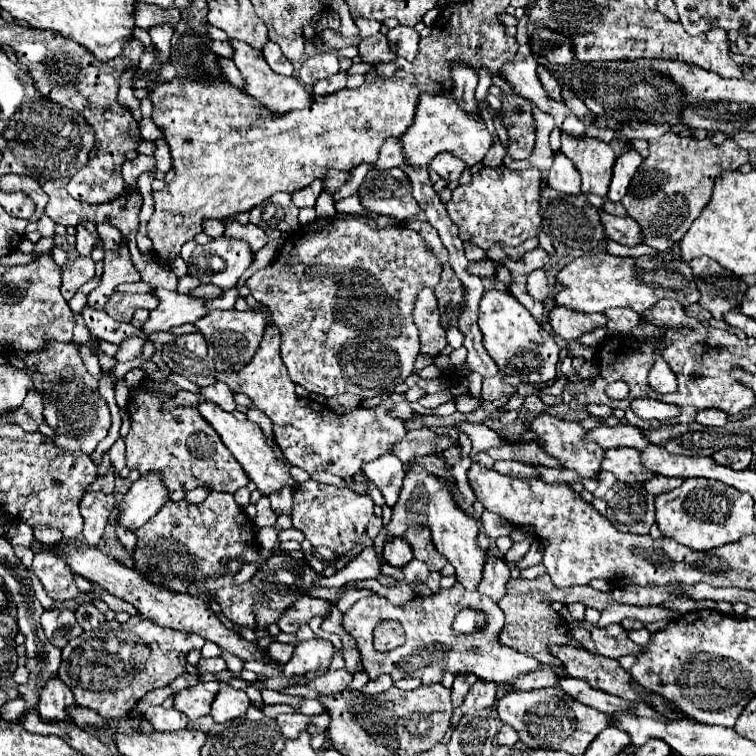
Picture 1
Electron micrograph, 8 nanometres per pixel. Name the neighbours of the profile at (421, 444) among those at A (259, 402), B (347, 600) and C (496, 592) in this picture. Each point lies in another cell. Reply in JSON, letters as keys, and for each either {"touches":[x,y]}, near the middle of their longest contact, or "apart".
{"A":{"touches":[398,443]},"B":"apart","C":"apart"}

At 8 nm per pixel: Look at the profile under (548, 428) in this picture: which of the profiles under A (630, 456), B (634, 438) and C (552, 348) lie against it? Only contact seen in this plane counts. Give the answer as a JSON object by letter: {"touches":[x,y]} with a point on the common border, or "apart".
{"A":{"touches":[601,459]},"B":{"touches":[592,441]},"C":"apart"}

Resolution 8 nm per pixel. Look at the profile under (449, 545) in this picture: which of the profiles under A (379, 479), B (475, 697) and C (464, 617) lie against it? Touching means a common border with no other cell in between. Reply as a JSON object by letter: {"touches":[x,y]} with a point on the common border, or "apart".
{"A":{"touches":[401,488]},"B":{"touches":[466,588]},"C":"apart"}

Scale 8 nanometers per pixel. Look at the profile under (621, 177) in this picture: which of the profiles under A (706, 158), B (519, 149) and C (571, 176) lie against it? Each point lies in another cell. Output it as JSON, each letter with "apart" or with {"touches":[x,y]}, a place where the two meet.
{"A":{"touches":[631,180]},"B":"apart","C":"apart"}

